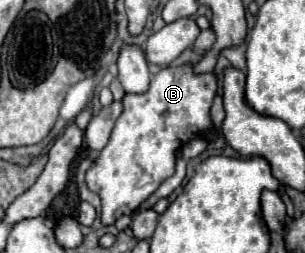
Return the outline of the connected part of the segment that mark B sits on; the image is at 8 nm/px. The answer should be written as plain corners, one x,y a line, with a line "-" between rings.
194,63
164,67
158,71
146,93
126,93
124,111
114,125
108,145
100,151
96,165
86,173
88,189
102,199
102,223
114,225
120,215
132,215
156,189
174,175
178,151
192,139
216,139
218,131
210,121
210,105
216,97
218,79
214,73
194,73

